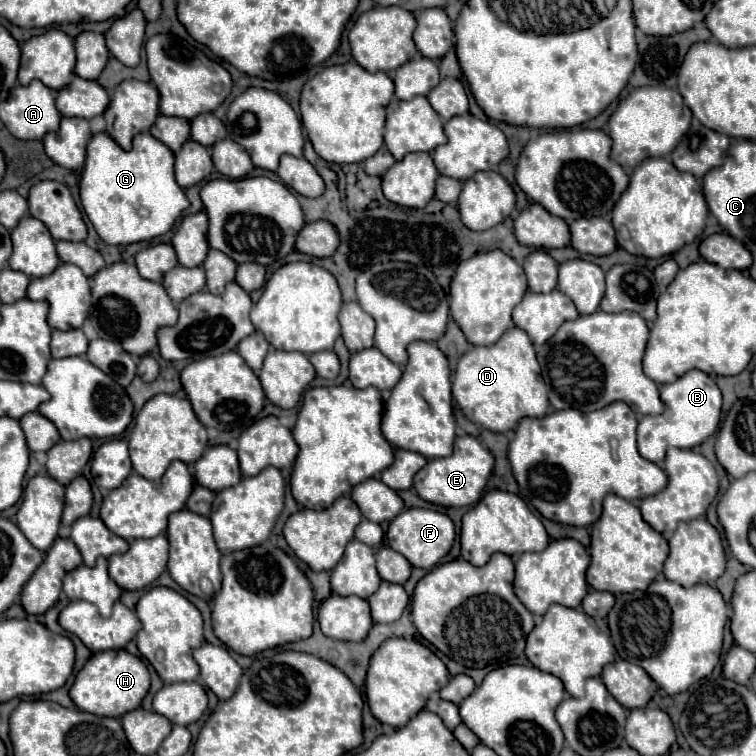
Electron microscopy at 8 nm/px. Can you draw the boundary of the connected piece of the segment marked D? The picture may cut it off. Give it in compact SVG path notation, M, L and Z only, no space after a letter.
M510 328L496 344L470 348L458 360L452 396L470 422L492 432L514 430L522 416L544 416L548 412L546 384L542 384L536 352L526 332Z

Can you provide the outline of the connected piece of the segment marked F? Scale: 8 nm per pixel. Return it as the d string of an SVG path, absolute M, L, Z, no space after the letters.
M408 508L402 510L388 526L386 538L388 538L388 546L396 552L400 552L412 566L418 568L432 568L436 566L450 550L452 542L454 542L454 524L452 520L436 510L428 510L428 508Z

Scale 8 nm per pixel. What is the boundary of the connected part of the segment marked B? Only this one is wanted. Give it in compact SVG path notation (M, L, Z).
M690 370L676 382L662 384L660 400L666 404L666 410L660 416L644 416L638 422L638 452L642 458L662 464L668 446L694 448L716 432L721 419L722 394L708 374Z

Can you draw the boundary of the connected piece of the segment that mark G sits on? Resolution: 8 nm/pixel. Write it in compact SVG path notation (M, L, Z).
M150 132L134 136L130 152L122 150L108 134L92 136L80 178L80 200L98 236L114 246L166 234L182 210L190 206L174 178L174 154L160 140L154 140Z

